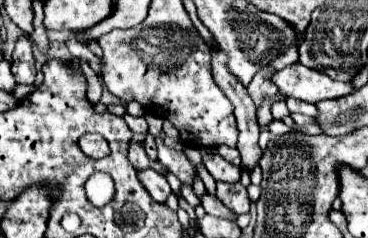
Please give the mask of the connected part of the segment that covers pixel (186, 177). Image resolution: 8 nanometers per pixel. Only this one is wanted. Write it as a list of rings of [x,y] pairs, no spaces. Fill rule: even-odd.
[[[154,137],[154,143],[156,143],[156,149],[158,149],[158,161],[170,171],[174,173],[182,183],[194,183],[194,177],[196,177],[196,169],[194,165],[186,159],[186,155],[182,151],[176,151],[176,149],[170,149],[162,143],[162,137]]]

